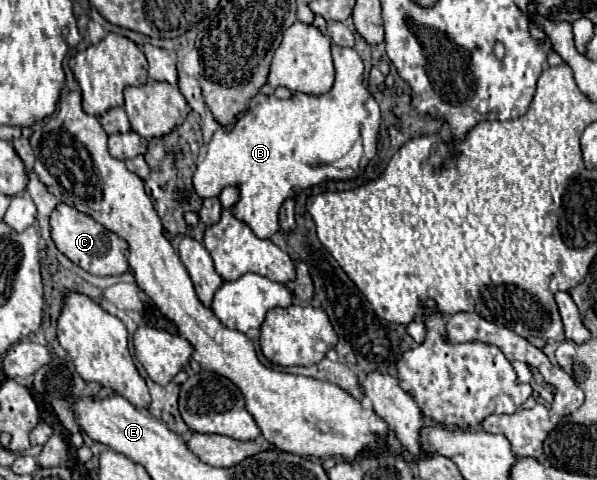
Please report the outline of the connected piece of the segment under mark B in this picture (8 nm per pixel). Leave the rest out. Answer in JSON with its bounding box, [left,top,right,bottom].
[193,46,381,238]

